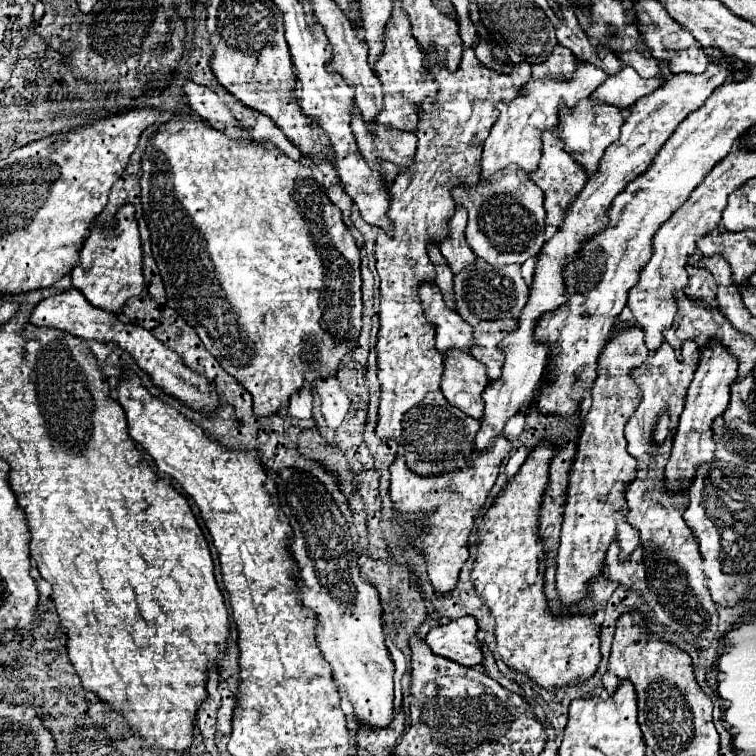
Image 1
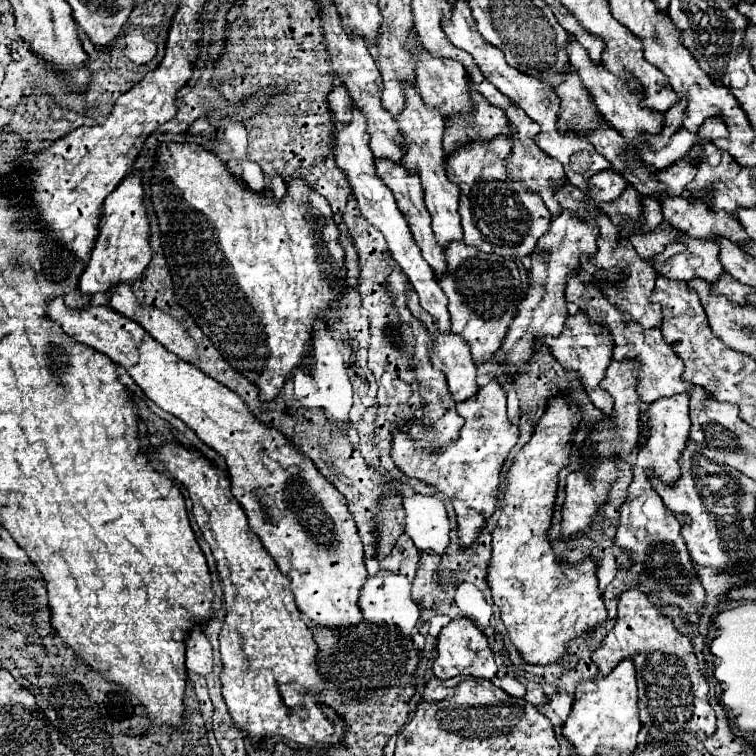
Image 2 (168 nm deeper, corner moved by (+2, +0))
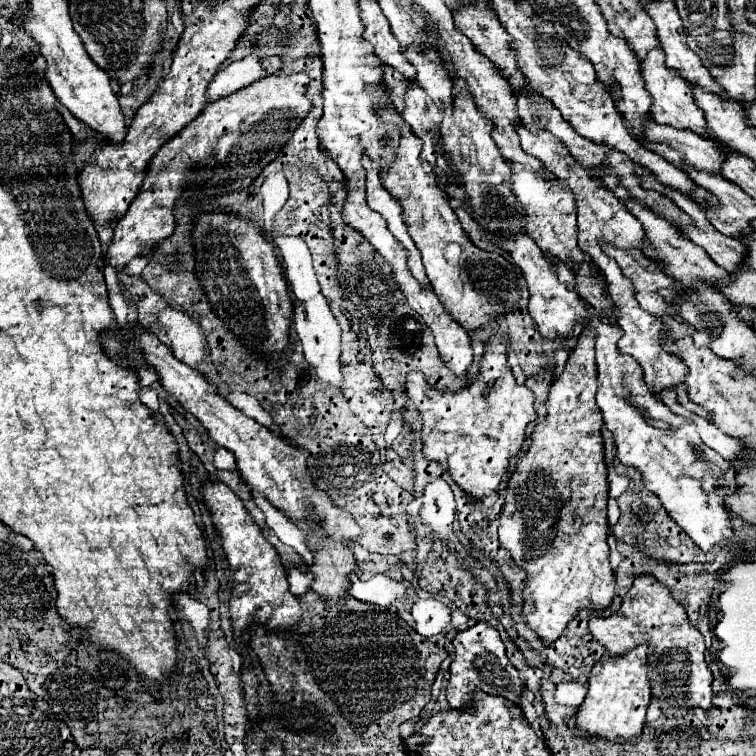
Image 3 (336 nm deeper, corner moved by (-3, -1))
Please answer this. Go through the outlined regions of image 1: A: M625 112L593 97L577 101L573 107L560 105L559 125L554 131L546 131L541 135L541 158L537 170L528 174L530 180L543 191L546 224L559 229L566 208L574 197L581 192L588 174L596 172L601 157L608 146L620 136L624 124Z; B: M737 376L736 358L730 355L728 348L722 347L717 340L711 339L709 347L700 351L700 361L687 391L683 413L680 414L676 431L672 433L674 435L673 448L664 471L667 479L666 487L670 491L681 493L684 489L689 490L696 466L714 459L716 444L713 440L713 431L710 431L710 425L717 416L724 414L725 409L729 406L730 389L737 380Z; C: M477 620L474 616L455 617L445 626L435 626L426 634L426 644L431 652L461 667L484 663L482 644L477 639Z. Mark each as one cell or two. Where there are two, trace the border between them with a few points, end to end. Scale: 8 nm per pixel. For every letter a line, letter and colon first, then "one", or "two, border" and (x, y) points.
A: two, border (555, 129), (563, 148), (587, 174)
B: one
C: one

